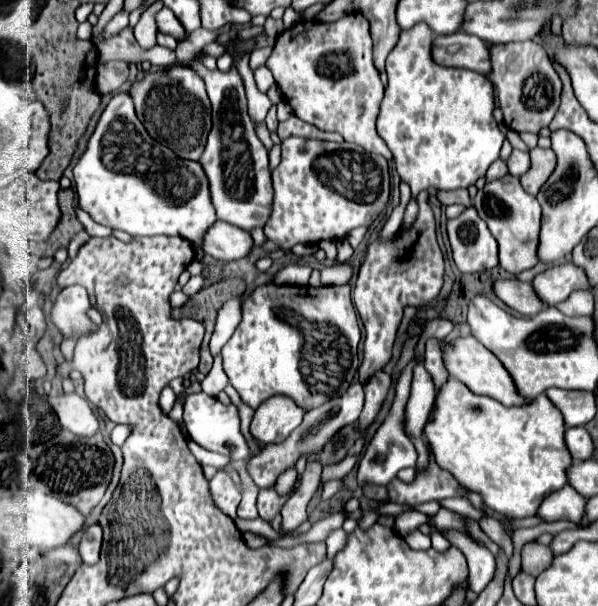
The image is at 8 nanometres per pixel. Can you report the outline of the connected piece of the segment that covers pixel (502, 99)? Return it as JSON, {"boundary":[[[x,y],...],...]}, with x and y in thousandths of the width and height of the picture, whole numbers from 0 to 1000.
{"boundary":[[[855,69],[821,76],[824,119],[818,132],[828,142],[831,168],[841,182],[844,201],[865,218],[901,218],[915,211],[935,182],[938,168],[938,132],[921,109],[915,83],[901,69]]]}

